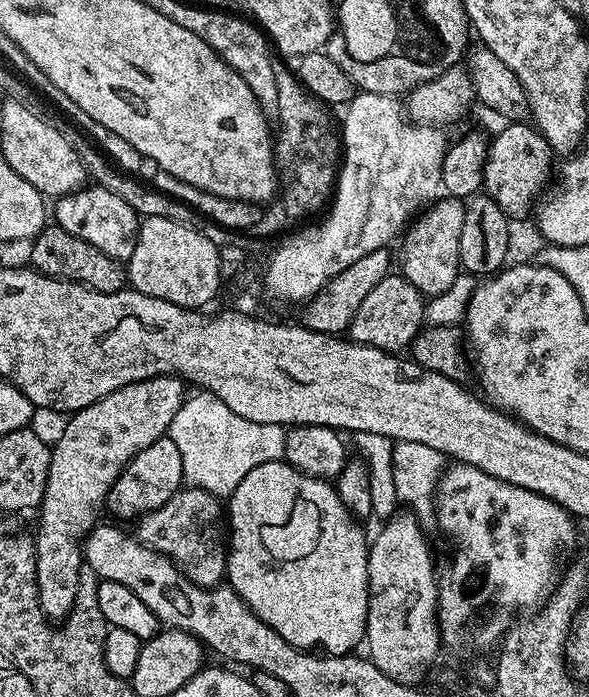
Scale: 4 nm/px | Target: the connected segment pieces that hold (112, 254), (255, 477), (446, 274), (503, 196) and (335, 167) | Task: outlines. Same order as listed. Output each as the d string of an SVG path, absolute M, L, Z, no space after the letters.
M88 186L79 194L57 199L55 204L55 223L62 230L74 234L74 238L90 242L90 246L102 250L102 254L121 262L127 262L130 254L134 254L134 246L140 237L141 217L130 206L130 202L126 202L118 194L108 188Z
M283 459L254 466L227 501L226 524L230 529L227 583L262 622L278 630L296 648L346 656L359 644L361 647L368 617L370 540L327 479L307 476Z
M437 198L427 205L403 229L400 244L400 268L399 275L404 276L423 296L431 298L442 294L442 290L448 290L454 278L461 275L460 255L458 254L458 242L462 238L462 218L464 217L464 204L456 198Z
M508 122L504 126L496 137L491 137L488 145L488 156L482 169L482 188L509 218L516 218L527 212L529 215L537 203L536 195L545 191L544 183L554 172L554 153L531 123Z
M274 59L274 82L278 90L275 119L280 120L280 132L278 128L274 140L278 191L258 218L254 232L260 236L291 233L312 218L307 216L323 213L334 195L342 163L342 140L337 129L336 132L332 129L329 109L304 87L297 73L283 63L287 64L283 59Z

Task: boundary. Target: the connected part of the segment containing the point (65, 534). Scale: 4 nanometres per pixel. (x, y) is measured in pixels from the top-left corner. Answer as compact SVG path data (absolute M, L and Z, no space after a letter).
M155 376L142 382L130 382L130 386L122 386L106 394L106 398L98 398L98 402L68 416L68 425L66 430L62 430L62 438L58 438L58 442L51 445L52 457L46 478L46 490L38 509L40 533L34 536L38 602L48 620L63 621L74 606L80 581L84 537L96 527L96 515L99 514L100 508L102 512L105 507L108 492L114 486L118 474L122 474L122 470L139 452L146 450L146 446L167 437L168 428L186 399L184 388L186 389L185 381L179 376Z

